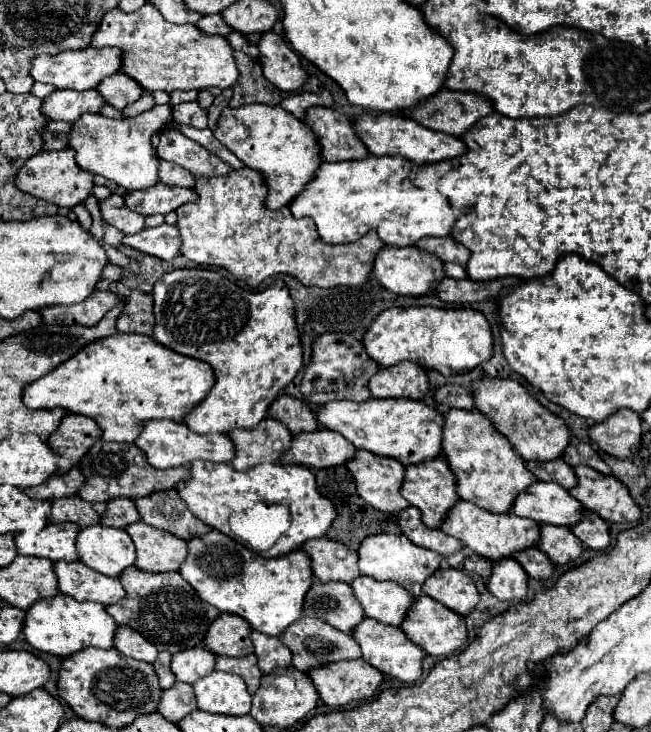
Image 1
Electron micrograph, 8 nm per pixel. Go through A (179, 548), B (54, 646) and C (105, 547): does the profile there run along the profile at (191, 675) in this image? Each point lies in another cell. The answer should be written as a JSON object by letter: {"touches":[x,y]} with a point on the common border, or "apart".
{"A":"apart","B":"apart","C":"apart"}

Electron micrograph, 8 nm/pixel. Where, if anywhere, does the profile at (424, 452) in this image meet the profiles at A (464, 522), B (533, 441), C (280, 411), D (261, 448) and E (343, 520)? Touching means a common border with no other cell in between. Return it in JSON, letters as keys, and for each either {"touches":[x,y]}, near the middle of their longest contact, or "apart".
{"A":"apart","B":"apart","C":{"touches":[316,419]},"D":"apart","E":"apart"}

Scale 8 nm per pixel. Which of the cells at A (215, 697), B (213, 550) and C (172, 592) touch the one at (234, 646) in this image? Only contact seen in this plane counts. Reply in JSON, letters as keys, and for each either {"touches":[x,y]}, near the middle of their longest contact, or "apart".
{"A":"apart","B":{"touches":[238,616]},"C":{"touches":[208,626]}}

